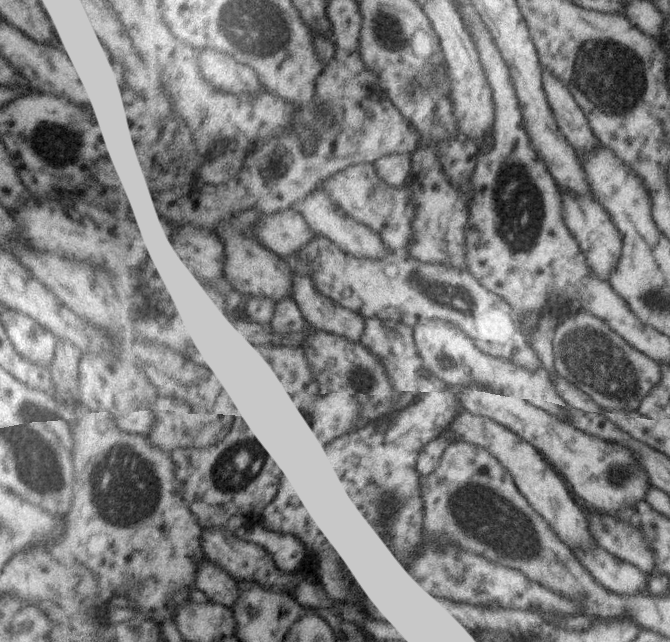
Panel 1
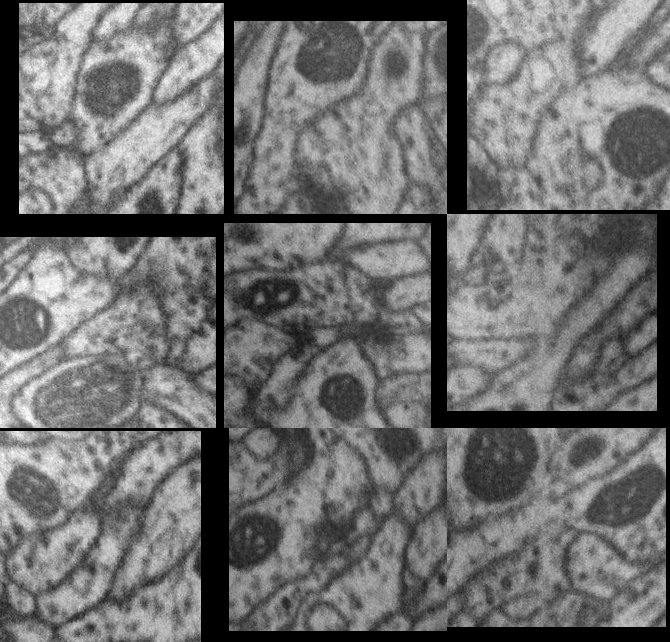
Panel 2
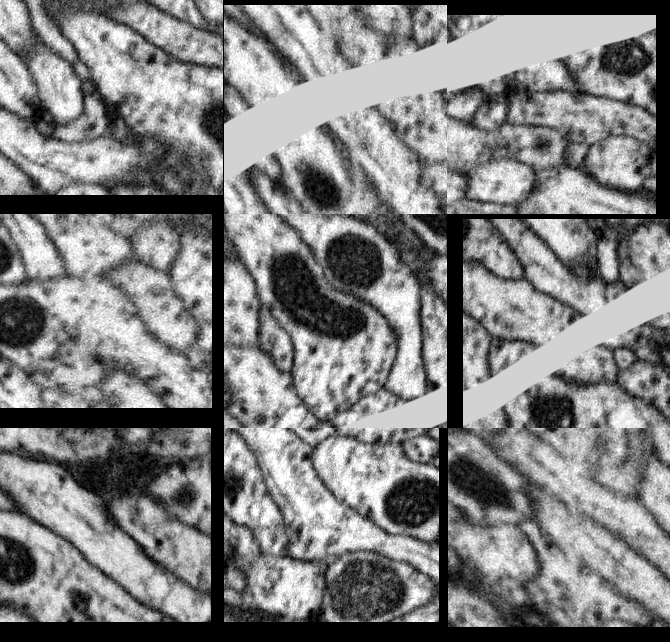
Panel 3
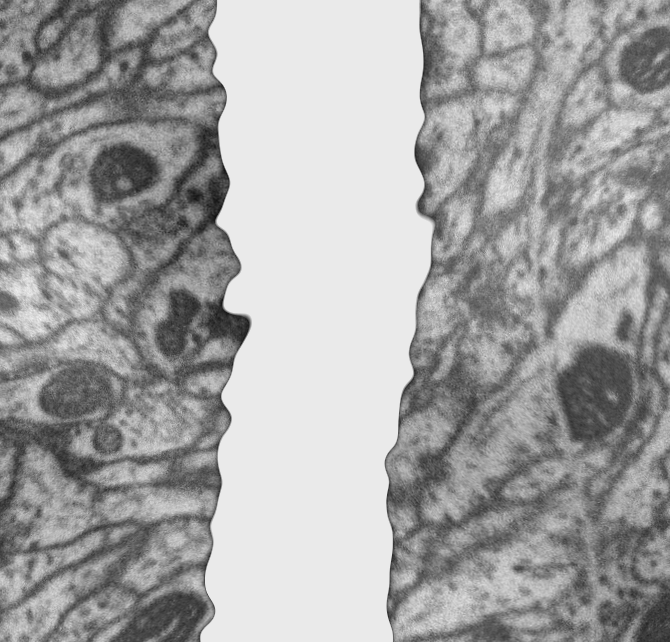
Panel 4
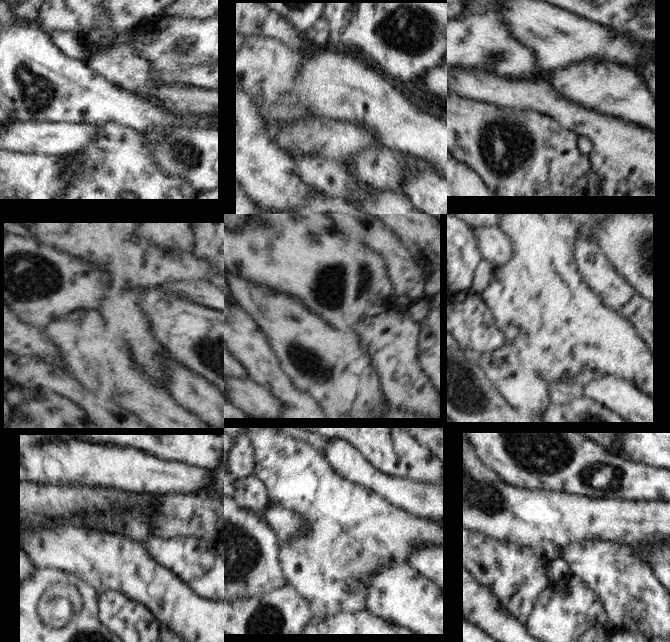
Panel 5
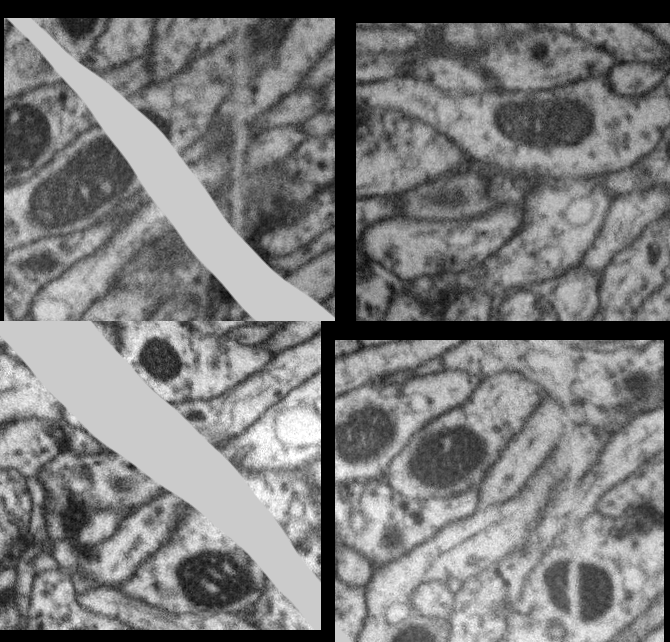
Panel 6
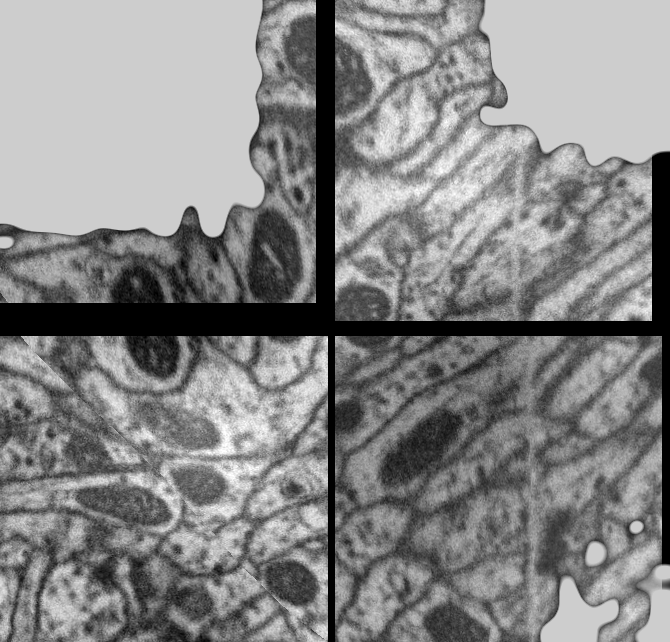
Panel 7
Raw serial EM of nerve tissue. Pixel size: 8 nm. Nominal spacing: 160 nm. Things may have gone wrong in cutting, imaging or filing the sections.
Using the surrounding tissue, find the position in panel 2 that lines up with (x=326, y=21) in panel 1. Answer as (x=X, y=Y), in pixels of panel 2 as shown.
(x=392, y=46)

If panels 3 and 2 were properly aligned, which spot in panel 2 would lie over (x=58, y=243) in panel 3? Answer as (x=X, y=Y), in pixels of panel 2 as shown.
(x=604, y=49)

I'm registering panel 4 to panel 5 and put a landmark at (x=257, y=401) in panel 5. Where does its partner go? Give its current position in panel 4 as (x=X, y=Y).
(x=662, y=442)

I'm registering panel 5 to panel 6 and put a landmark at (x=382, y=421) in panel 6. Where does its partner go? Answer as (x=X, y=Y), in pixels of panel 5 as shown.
(x=293, y=514)

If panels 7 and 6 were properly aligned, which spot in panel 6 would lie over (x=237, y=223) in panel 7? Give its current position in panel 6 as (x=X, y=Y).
(x=252, y=594)

